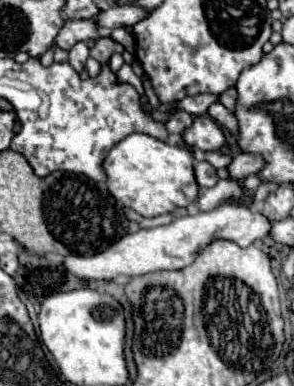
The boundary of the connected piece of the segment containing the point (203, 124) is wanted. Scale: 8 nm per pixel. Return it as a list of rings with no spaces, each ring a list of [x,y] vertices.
[[[196,116],[192,126],[188,126],[182,134],[186,146],[200,150],[216,150],[224,146],[224,134],[220,126],[210,116]]]

